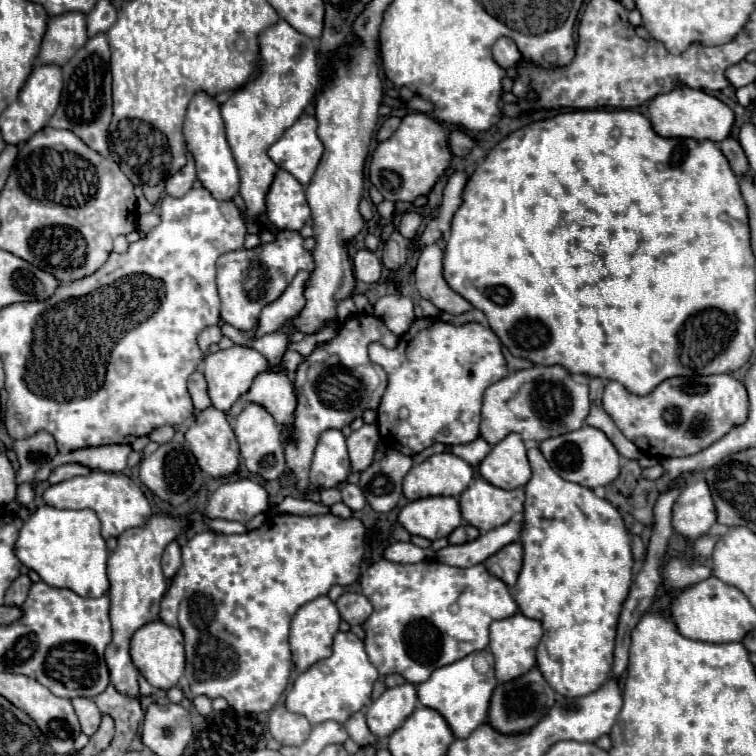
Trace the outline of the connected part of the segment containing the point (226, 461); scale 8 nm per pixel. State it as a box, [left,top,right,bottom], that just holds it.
[184,406,238,476]

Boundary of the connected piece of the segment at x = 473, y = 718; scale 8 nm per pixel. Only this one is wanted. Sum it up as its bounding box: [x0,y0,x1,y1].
[416,650,496,738]

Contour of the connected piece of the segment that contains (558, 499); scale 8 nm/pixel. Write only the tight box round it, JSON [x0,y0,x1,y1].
[512,448,634,696]

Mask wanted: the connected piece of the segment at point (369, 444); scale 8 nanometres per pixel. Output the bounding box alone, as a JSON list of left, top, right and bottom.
[348,424,380,472]

